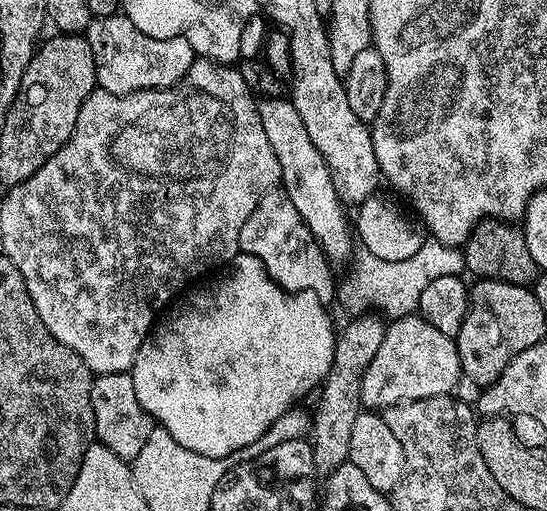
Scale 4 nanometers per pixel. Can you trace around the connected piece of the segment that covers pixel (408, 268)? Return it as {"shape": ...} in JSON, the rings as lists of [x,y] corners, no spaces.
{"shape":[[[425,240],[419,252],[410,259],[388,261],[361,252],[356,255],[352,266],[353,275],[349,282],[341,286],[341,302],[350,310],[350,315],[360,316],[376,312],[392,320],[404,318],[417,310],[419,296],[423,296],[423,288],[427,288],[431,280],[439,280],[439,276],[460,275],[465,270],[465,255],[458,247],[436,240]]]}

